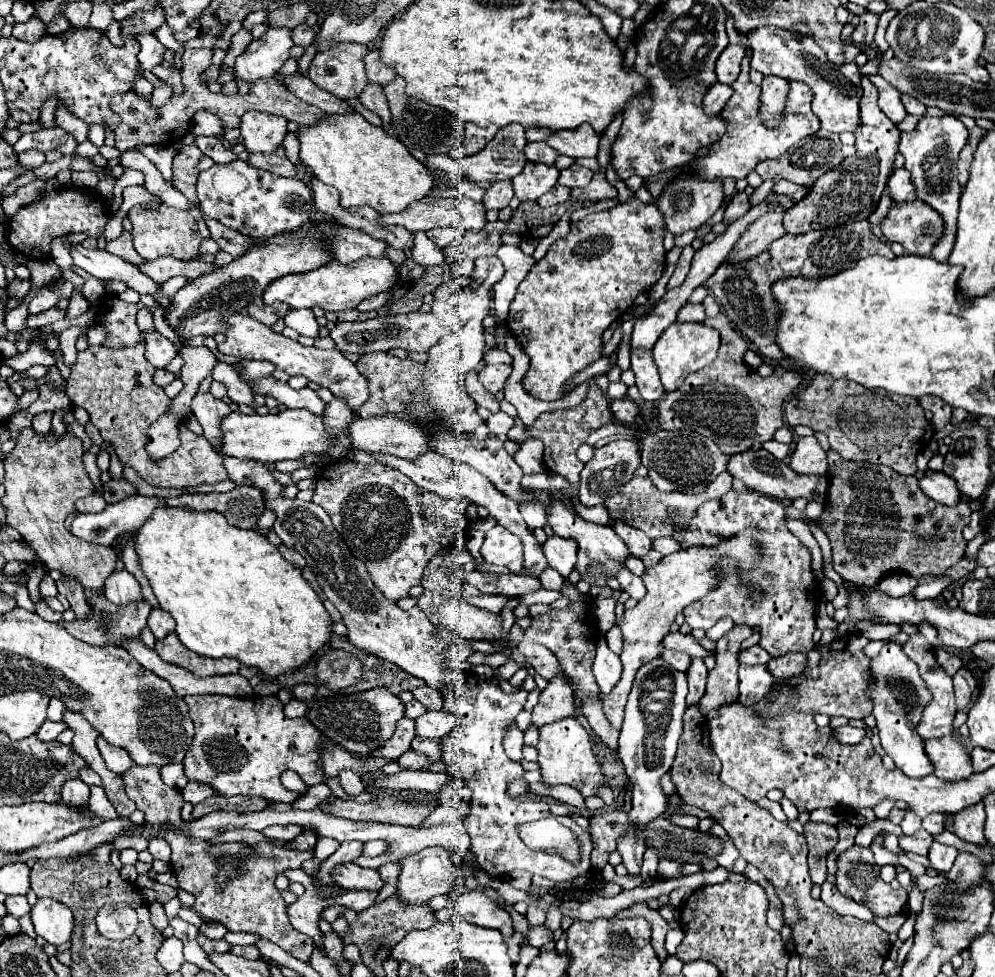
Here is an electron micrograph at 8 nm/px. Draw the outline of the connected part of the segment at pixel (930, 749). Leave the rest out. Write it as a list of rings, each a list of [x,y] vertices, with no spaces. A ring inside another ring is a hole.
[[[960,734],[926,740],[924,748],[926,756],[930,756],[930,762],[934,764],[934,774],[940,780],[956,782],[972,774],[972,762],[960,744]]]

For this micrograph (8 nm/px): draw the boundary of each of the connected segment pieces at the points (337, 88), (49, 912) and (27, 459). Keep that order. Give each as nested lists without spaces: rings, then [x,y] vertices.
[[[336,44],[326,52],[318,52],[308,78],[336,98],[356,98],[368,84],[364,74],[366,52],[368,48],[362,44]]]
[[[42,898],[36,902],[32,908],[32,922],[36,926],[36,934],[52,946],[68,942],[74,930],[72,910],[52,898]]]
[[[34,428],[20,430],[14,450],[4,458],[6,496],[2,504],[8,510],[8,526],[14,526],[20,536],[36,550],[38,558],[50,568],[60,570],[82,584],[84,596],[92,600],[104,592],[106,578],[116,570],[118,554],[110,546],[98,546],[78,540],[64,528],[68,514],[76,512],[74,502],[94,494],[94,484],[82,464],[84,446],[72,432],[60,438],[54,432],[36,434]]]

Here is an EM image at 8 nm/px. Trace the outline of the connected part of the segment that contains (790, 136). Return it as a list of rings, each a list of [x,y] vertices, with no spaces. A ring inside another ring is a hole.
[[[740,78],[730,84],[734,94],[732,98],[726,102],[724,110],[722,110],[722,120],[726,120],[726,132],[720,136],[718,142],[710,144],[710,152],[702,158],[694,158],[688,164],[682,164],[678,168],[672,168],[668,172],[660,172],[658,176],[652,176],[650,180],[644,180],[644,186],[648,188],[648,192],[652,194],[652,202],[658,200],[658,196],[662,194],[662,188],[674,180],[680,174],[686,172],[694,172],[700,180],[724,180],[724,178],[746,178],[756,164],[764,162],[764,160],[774,160],[780,158],[790,146],[794,146],[798,140],[812,136],[814,132],[820,130],[820,120],[818,116],[812,112],[810,104],[814,100],[814,94],[808,86],[804,86],[802,82],[790,82],[790,90],[786,96],[786,112],[780,120],[780,124],[776,128],[768,128],[764,124],[764,120],[758,116],[760,112],[760,88],[752,82],[742,84]]]

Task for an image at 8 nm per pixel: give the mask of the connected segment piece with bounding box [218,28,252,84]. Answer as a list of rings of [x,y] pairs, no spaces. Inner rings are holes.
[[[242,28],[238,34],[232,36],[232,44],[230,44],[230,48],[226,50],[226,58],[224,58],[224,70],[220,70],[220,78],[218,78],[220,84],[232,80],[230,74],[232,74],[232,70],[234,70],[234,62],[236,62],[236,58],[246,50],[246,46],[248,46],[250,42],[252,42],[252,34],[250,34],[250,30],[246,30],[246,28]]]

